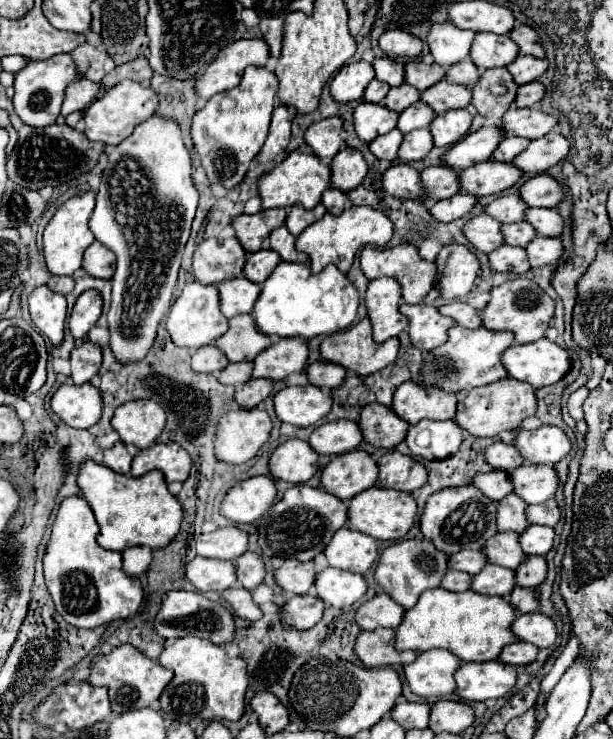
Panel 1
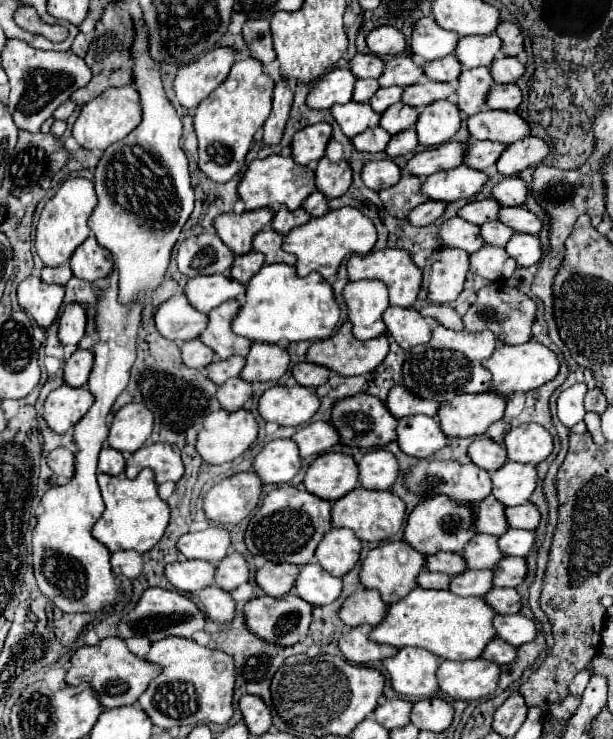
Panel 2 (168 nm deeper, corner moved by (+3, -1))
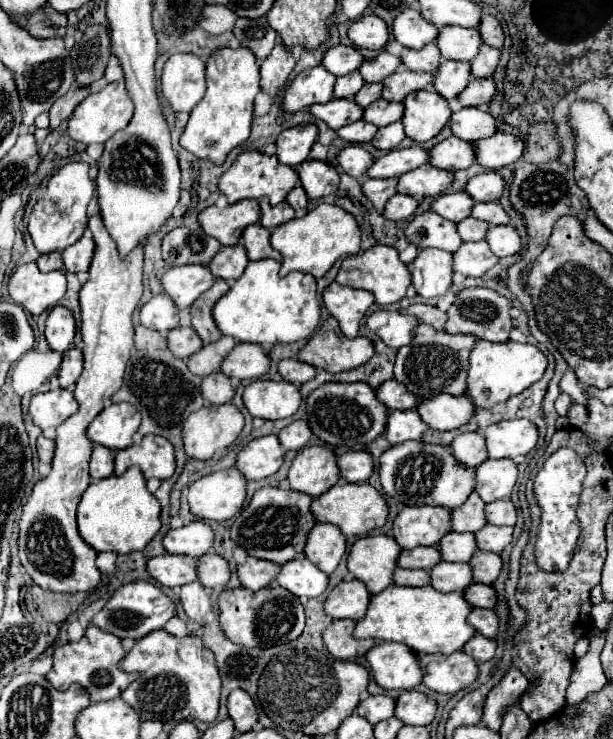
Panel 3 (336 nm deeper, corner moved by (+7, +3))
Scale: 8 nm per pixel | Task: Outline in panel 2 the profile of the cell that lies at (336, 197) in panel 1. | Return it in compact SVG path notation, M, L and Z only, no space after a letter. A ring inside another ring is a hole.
M318 190L312 192L312 194L304 200L302 208L304 208L310 216L324 216L324 214L330 210L330 208L328 208L328 198L326 198L324 194L320 194Z

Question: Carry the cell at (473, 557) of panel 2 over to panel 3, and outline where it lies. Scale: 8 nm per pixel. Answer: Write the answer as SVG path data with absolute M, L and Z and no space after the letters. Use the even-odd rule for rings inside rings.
M448 532L440 544L438 544L440 556L446 562L468 562L468 558L478 550L476 548L476 540L474 534L456 534L456 532Z

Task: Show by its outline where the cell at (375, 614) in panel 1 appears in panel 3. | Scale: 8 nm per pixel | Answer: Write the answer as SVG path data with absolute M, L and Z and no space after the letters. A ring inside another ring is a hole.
M360 580L340 582L328 592L324 602L324 612L332 618L350 618L360 620L366 614L370 602L370 592Z

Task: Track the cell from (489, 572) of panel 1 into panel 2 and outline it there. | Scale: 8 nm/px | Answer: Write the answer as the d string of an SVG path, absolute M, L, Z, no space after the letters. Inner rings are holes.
M466 570L454 576L450 584L450 590L458 596L486 596L492 588L492 570Z

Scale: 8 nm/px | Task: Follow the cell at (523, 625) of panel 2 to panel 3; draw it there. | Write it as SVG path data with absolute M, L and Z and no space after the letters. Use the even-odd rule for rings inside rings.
M472 608L470 614L468 614L468 622L478 634L482 634L486 638L494 638L496 632L498 632L498 618L492 610Z

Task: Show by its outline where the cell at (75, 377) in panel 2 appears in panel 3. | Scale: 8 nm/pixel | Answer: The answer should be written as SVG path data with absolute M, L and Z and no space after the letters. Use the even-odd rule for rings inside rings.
M70 348L62 354L62 364L58 370L58 380L62 388L68 388L76 382L76 378L82 372L82 352L76 348Z

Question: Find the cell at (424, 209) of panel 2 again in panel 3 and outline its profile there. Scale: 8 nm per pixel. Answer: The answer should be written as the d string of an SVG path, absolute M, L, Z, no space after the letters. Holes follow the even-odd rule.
M394 194L386 206L384 206L384 218L388 220L406 220L414 214L414 210L418 208L418 202L414 198L408 198L404 194Z

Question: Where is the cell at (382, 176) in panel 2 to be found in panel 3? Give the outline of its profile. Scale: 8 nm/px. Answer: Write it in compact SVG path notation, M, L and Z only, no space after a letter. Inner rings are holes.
M346 146L346 148L342 148L342 150L338 152L336 160L338 160L340 168L342 168L346 174L350 174L350 176L362 180L362 178L366 176L366 170L372 166L372 160L374 160L374 158L372 158L370 152L366 152L362 146Z

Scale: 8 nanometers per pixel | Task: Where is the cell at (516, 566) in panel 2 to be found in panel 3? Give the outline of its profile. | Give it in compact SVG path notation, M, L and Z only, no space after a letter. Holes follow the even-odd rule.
M480 550L470 558L468 564L472 566L472 582L480 582L480 584L492 584L502 568L498 554L488 554Z

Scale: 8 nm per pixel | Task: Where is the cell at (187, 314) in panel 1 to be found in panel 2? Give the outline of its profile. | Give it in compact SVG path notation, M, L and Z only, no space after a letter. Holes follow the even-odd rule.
M176 294L160 304L154 314L158 332L174 342L188 342L200 338L204 326L208 326L208 316L188 302L184 294Z

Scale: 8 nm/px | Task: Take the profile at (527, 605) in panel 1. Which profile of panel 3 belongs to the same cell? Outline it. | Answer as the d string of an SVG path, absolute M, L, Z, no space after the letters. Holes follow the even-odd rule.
M470 584L468 590L464 590L464 598L474 608L494 608L496 604L496 592L486 584Z

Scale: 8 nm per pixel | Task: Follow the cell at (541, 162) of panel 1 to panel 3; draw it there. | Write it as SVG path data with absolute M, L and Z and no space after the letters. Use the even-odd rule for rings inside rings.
M496 132L490 138L482 138L472 142L476 150L476 164L488 170L500 170L504 166L514 164L524 150L524 140L514 134Z

